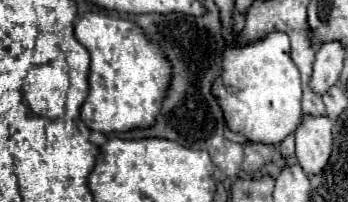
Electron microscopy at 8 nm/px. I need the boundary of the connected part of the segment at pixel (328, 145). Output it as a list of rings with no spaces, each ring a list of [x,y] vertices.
[[[302,114],[296,130],[296,158],[306,174],[316,174],[332,152],[332,120],[328,116]]]

